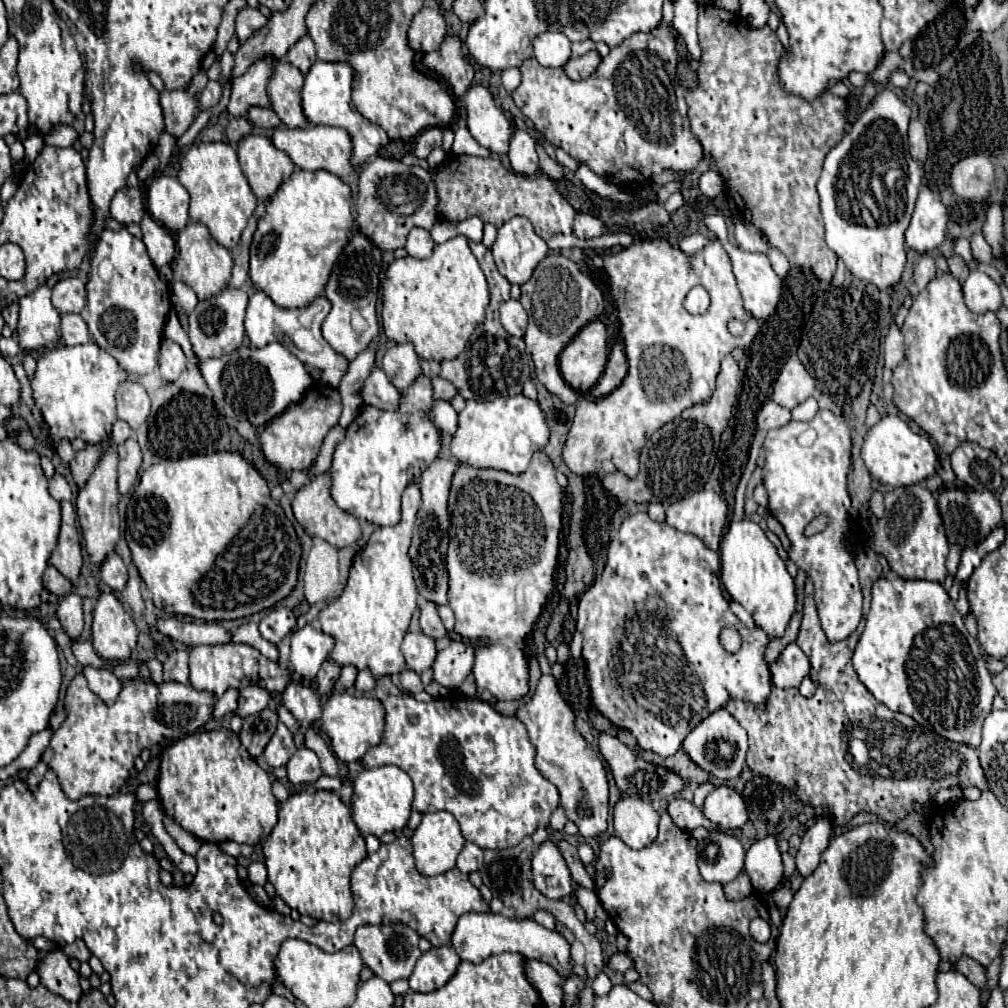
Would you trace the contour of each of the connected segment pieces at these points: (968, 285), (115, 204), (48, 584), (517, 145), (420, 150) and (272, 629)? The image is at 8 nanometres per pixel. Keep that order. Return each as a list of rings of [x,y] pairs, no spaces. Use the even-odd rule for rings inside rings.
[[[972,270],[968,280],[962,284],[964,302],[974,314],[996,312],[1002,304],[1000,286],[980,270]]]
[[[122,188],[116,192],[112,204],[110,204],[110,216],[118,220],[120,224],[140,224],[144,216],[144,188]]]
[[[48,566],[46,568],[46,572],[44,572],[44,578],[42,578],[42,584],[44,584],[44,588],[48,590],[48,592],[52,592],[52,594],[56,594],[58,598],[62,598],[62,596],[66,596],[68,592],[70,592],[70,580],[68,578],[64,578],[54,566]]]
[[[516,130],[510,142],[508,158],[512,170],[518,174],[532,176],[538,172],[538,156],[536,156],[536,140],[526,130]]]
[[[428,128],[416,138],[416,148],[414,154],[418,158],[428,158],[428,154],[436,148],[442,148],[442,130],[440,128]]]
[[[276,606],[276,608],[270,608],[268,614],[260,620],[258,630],[264,640],[278,644],[294,626],[296,626],[294,612],[284,606]]]

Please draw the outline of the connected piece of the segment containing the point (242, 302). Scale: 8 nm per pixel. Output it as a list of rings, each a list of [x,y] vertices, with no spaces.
[[[226,288],[218,296],[198,302],[198,306],[188,316],[188,324],[190,324],[188,338],[192,342],[192,350],[198,356],[198,360],[220,358],[224,354],[234,352],[234,348],[242,346],[245,336],[246,304],[248,304],[248,294],[236,288]]]

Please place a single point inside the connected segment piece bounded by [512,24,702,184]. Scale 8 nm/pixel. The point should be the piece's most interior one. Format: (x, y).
(620, 125)

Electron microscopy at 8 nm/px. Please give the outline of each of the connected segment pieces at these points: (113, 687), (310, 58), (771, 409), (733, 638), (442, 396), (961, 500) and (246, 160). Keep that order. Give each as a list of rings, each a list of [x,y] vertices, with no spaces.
[[[86,666],[82,672],[88,680],[90,690],[104,702],[104,704],[114,704],[114,700],[118,698],[118,692],[122,690],[122,682],[108,670],[98,670],[92,666]]]
[[[306,34],[304,38],[300,38],[286,54],[286,60],[290,64],[294,64],[302,74],[306,74],[310,70],[310,66],[316,62],[316,48],[314,42],[310,40],[310,36]]]
[[[772,400],[764,404],[764,408],[760,410],[756,422],[758,422],[758,428],[762,430],[772,430],[772,428],[780,428],[780,426],[786,426],[790,422],[790,410],[788,408],[782,408],[780,404],[774,404]]]
[[[724,628],[720,633],[719,639],[721,645],[727,652],[735,653],[740,648],[740,635],[738,631],[733,628]]]
[[[434,378],[434,380],[432,380],[432,386],[434,386],[434,398],[436,398],[436,400],[446,400],[446,402],[450,402],[450,400],[456,396],[454,384],[450,384],[450,382],[444,380],[444,378]]]
[[[948,492],[948,494],[940,496],[938,506],[940,506],[942,520],[944,520],[948,542],[960,544],[962,548],[968,548],[968,546],[982,542],[990,534],[990,530],[994,530],[1002,522],[1000,502],[994,498],[992,492],[970,492],[970,494]]]
[[[246,136],[246,138],[242,138],[238,144],[238,160],[240,160],[240,168],[246,176],[252,192],[262,202],[266,202],[278,190],[278,186],[282,182],[286,182],[290,178],[290,174],[294,172],[292,160],[284,152],[274,148],[274,144],[270,142],[268,136]]]

